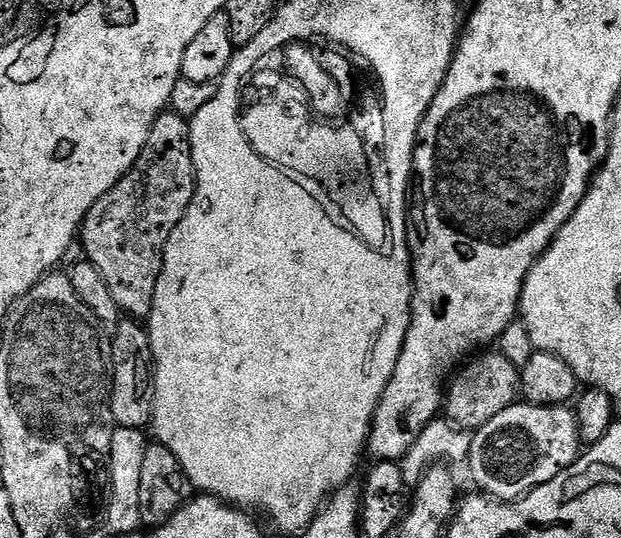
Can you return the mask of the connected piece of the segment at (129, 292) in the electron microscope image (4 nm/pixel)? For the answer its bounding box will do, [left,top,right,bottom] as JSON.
[81,110,195,322]

